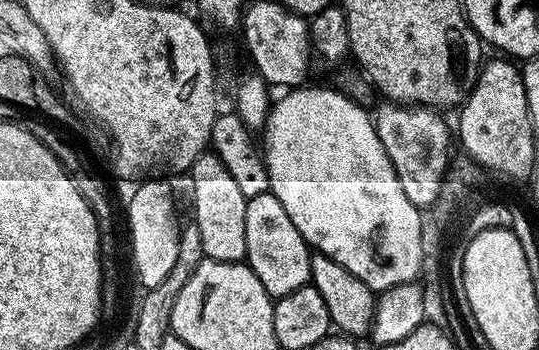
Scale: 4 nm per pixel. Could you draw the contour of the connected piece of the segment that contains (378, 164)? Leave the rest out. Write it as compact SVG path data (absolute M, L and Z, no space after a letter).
M300 86L284 91L283 96L274 101L271 105L271 113L267 116L267 126L265 135L267 135L267 152L265 151L265 163L270 180L270 192L278 198L281 206L285 206L285 214L293 218L293 226L301 230L305 242L315 252L325 254L333 262L345 266L349 274L361 278L365 286L369 286L371 291L378 294L384 292L386 288L392 288L395 284L410 284L418 281L422 273L422 218L420 209L405 198L405 190L401 190L401 182L393 170L393 162L389 162L389 154L385 154L385 146L381 146L381 138L377 138L377 130L372 113L358 100L347 96L343 92L334 92L331 88L307 88Z

